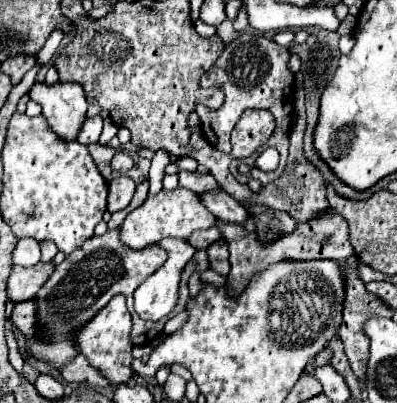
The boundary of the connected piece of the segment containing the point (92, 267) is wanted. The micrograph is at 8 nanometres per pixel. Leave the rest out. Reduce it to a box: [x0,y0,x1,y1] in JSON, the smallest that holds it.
[27,229,169,369]

